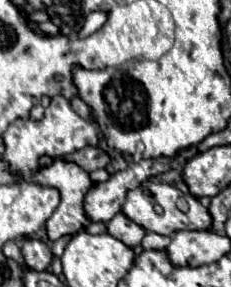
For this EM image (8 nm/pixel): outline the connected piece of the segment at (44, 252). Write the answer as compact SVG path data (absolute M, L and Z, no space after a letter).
M25 239L21 245L21 255L23 255L25 267L33 271L47 271L53 261L51 249L39 239Z

